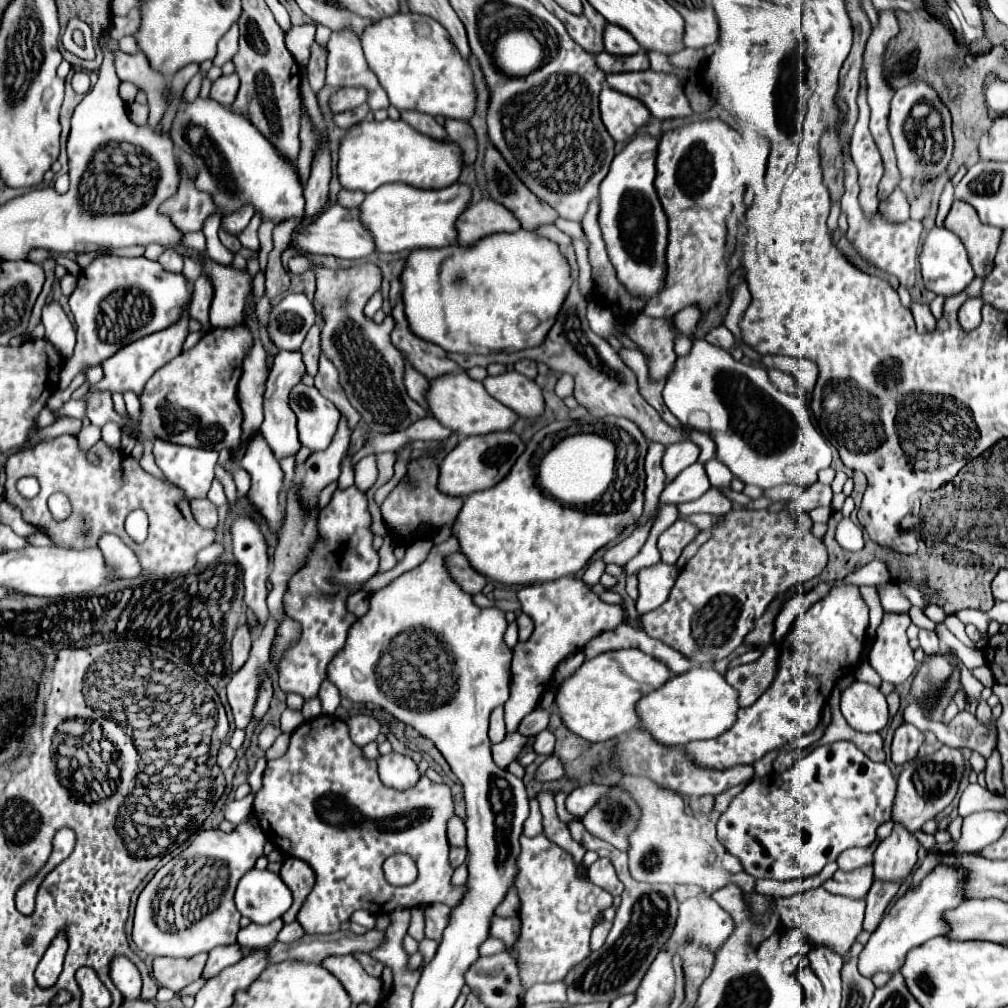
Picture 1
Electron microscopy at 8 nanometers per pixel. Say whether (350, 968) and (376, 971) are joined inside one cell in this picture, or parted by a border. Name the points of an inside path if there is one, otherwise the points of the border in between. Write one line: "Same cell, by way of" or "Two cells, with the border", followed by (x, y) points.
Two cells, with the border (353, 954), (353, 956), (360, 962), (360, 965), (362, 965), (364, 971), (366, 971), (368, 975), (381, 979)

